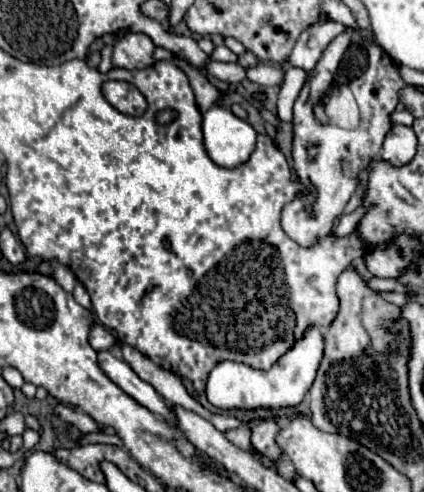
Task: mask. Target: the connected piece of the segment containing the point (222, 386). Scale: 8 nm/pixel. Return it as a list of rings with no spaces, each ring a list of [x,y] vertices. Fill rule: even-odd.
[[[313,326],[269,370],[249,368],[247,364],[231,362],[231,360],[217,362],[215,368],[207,376],[207,386],[205,386],[207,400],[213,406],[223,408],[223,410],[229,410],[229,408],[253,410],[253,408],[289,408],[289,406],[297,406],[305,398],[305,394],[309,392],[309,388],[315,380],[321,356],[323,356],[323,334],[317,326]]]

